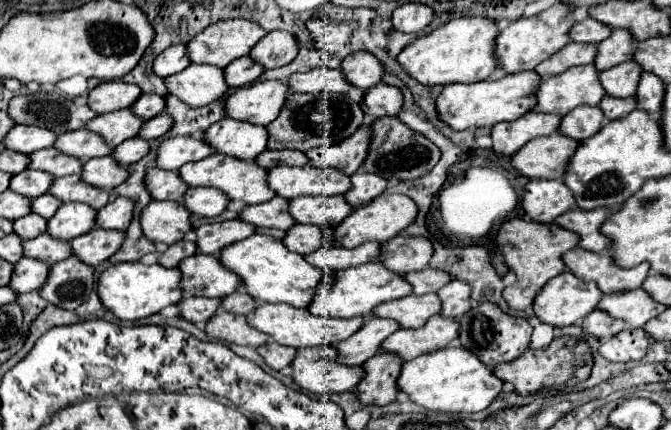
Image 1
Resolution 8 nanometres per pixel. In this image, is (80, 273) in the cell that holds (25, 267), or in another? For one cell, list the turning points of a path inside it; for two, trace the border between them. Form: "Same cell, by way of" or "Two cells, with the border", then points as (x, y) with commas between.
Two cells, with the border (39, 291), (39, 289), (42, 288), (42, 286), (44, 285), (44, 282), (48, 279), (50, 265)

